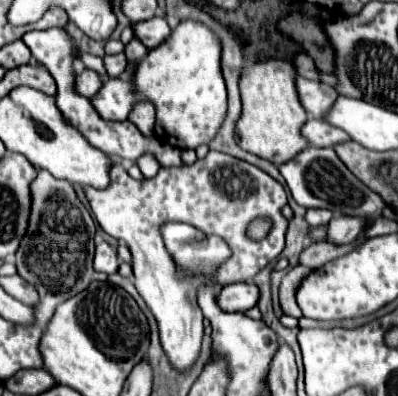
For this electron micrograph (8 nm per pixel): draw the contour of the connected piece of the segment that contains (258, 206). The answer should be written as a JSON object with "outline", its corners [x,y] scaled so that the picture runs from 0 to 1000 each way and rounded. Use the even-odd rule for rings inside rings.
{"outline":[[[523,381],[513,402],[497,402],[477,422],[402,422],[382,452],[332,452],[302,412],[281,412],[281,462],[266,477],[211,472],[226,528],[251,573],[286,604],[312,604],[332,649],[337,720],[402,826],[402,861],[442,932],[477,927],[508,866],[508,795],[492,765],[492,705],[452,705],[442,694],[442,664],[402,604],[402,573],[422,558],[472,563],[518,593],[558,598],[583,624],[583,654],[558,664],[543,684],[543,720],[563,725],[633,705],[653,679],[688,659],[714,629],[714,593],[724,558],[709,543],[709,523],[724,513],[714,472],[658,427],[563,391],[553,381]],[[643,548],[678,548],[688,573],[658,609],[618,598],[618,573]]]}

